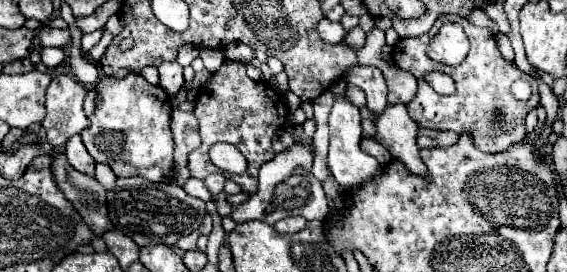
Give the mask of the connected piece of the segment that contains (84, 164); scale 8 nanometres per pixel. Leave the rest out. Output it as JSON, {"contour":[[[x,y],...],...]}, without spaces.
{"contour":[[[74,136],[66,142],[66,158],[68,162],[82,174],[94,176],[94,160],[90,158],[90,154],[84,150],[80,136]]]}

